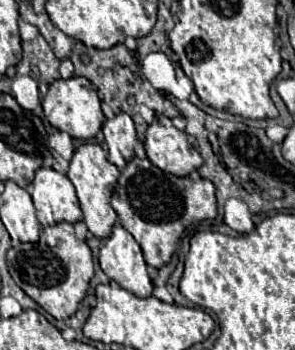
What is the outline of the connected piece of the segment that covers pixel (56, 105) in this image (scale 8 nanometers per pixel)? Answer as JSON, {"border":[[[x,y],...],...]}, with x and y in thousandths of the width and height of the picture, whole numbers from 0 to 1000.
{"border":[[[244,217],[231,229],[183,229],[163,251],[163,269],[142,286],[142,309],[149,309],[156,343],[183,366],[237,383],[244,394],[271,394],[271,400],[319,394],[359,343],[339,314],[339,280],[325,257],[312,251],[298,223],[271,223],[271,217]]]}

